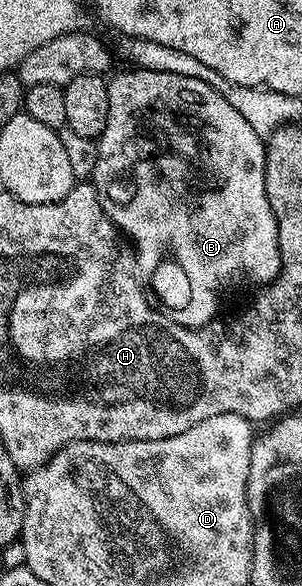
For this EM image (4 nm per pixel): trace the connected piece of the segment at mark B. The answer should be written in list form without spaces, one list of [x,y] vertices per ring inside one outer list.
[[[129,67],[126,73],[116,73],[114,72],[108,78],[107,127],[101,132],[97,141],[97,158],[91,183],[97,189],[103,211],[131,242],[135,250],[138,274],[143,278],[152,300],[176,325],[184,325],[187,329],[197,329],[201,325],[209,324],[218,316],[217,300],[220,299],[221,293],[241,284],[264,287],[277,278],[281,256],[275,215],[271,211],[271,203],[267,199],[265,186],[266,142],[259,135],[255,135],[251,123],[247,123],[247,119],[243,119],[243,115],[239,115],[239,111],[235,111],[235,107],[231,107],[231,103],[227,103],[223,95],[219,95],[219,91],[203,83],[203,79],[191,79],[187,75],[175,75],[167,71],[151,71],[136,67]]]

